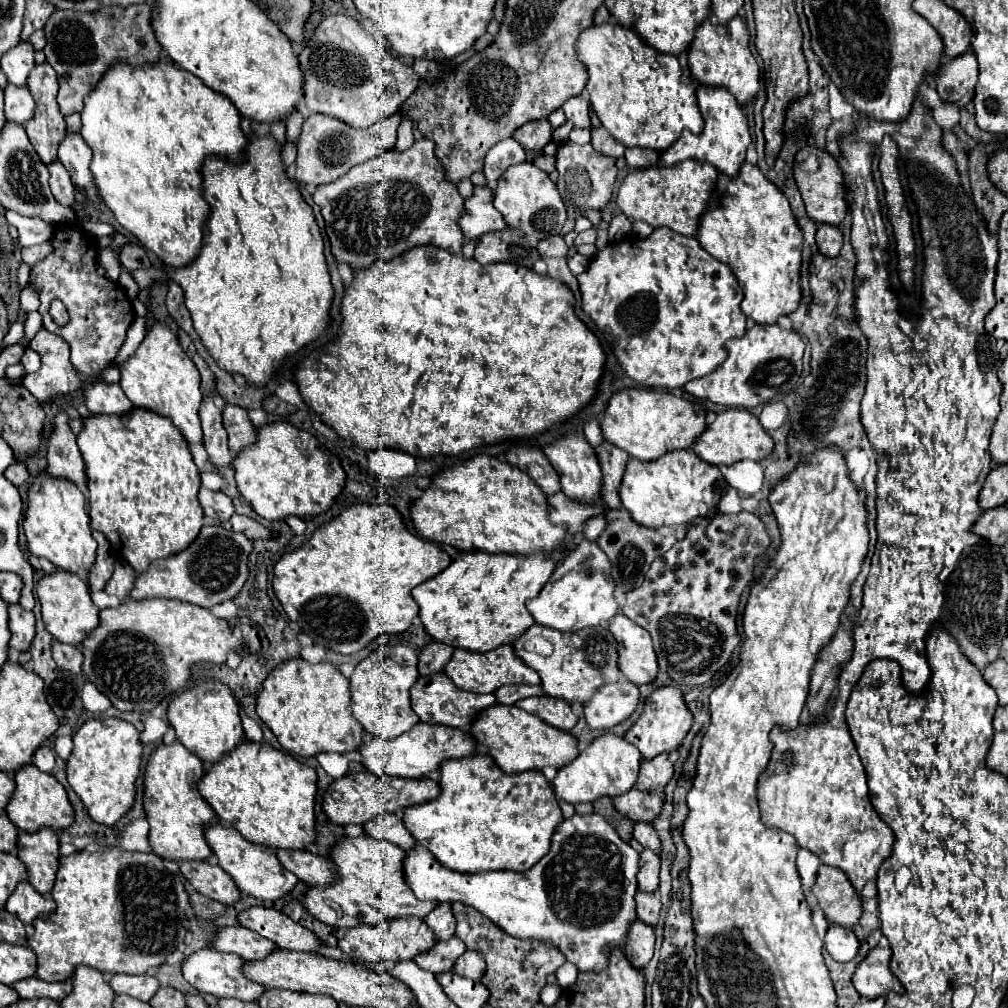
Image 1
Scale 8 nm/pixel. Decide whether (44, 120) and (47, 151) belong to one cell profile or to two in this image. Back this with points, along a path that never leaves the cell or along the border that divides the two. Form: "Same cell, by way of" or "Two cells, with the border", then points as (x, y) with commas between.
Same cell, by way of (45, 136)

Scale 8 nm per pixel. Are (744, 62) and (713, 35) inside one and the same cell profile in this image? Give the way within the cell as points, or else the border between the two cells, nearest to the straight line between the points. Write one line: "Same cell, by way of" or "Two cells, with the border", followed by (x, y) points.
Same cell, by way of (720, 58)

